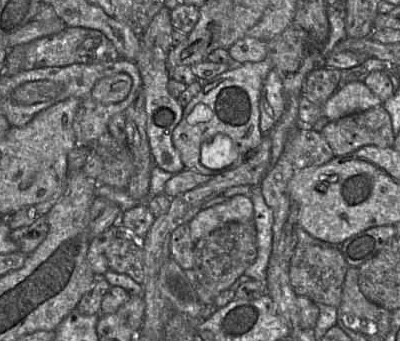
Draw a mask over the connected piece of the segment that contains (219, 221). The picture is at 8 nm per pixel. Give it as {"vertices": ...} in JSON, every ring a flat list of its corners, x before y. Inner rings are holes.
{"vertices":[[235,195,223,203,202,208,188,223,194,244,230,222,254,222,254,208,249,196]]}

